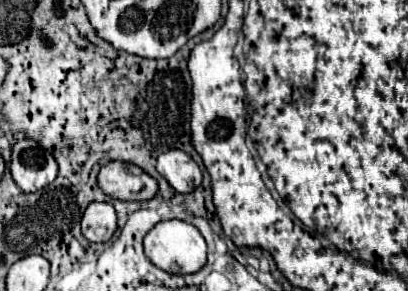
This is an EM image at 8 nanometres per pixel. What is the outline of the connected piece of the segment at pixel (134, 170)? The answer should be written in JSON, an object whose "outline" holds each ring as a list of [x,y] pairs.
{"outline":[[[110,162],[98,174],[98,186],[116,200],[150,200],[158,192],[158,184],[142,168],[134,164]]]}

